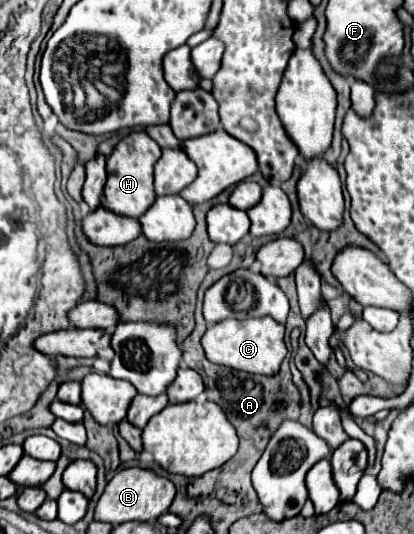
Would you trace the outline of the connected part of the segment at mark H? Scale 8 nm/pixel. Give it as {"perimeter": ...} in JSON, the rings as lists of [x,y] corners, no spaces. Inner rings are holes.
{"perimeter":[[[144,131],[138,133],[130,133],[126,135],[112,151],[112,155],[108,157],[108,181],[104,185],[104,195],[102,195],[102,207],[110,209],[116,215],[124,215],[124,217],[132,217],[132,219],[140,219],[146,209],[154,203],[156,195],[152,189],[152,167],[158,161],[162,149],[156,141],[152,141],[152,137]]]}

